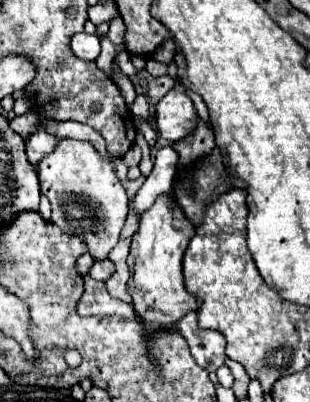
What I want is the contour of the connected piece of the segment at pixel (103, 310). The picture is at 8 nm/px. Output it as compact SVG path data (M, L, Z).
M85 275L83 279L85 279L85 293L77 303L79 315L85 315L85 317L117 315L121 319L139 319L133 303L125 303L121 299L111 297L103 281L95 281L91 275Z

